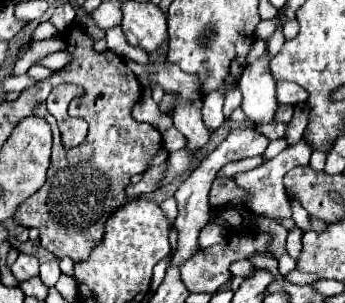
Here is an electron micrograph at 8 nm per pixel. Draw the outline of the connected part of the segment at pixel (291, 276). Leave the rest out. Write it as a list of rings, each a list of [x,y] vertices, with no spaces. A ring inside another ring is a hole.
[[[293,270],[293,272],[289,272],[289,274],[285,276],[285,280],[293,282],[293,284],[301,284],[301,286],[305,286],[305,284],[311,284],[311,282],[315,282],[315,280],[319,280],[319,278],[317,278],[315,274],[305,274],[305,272]]]

